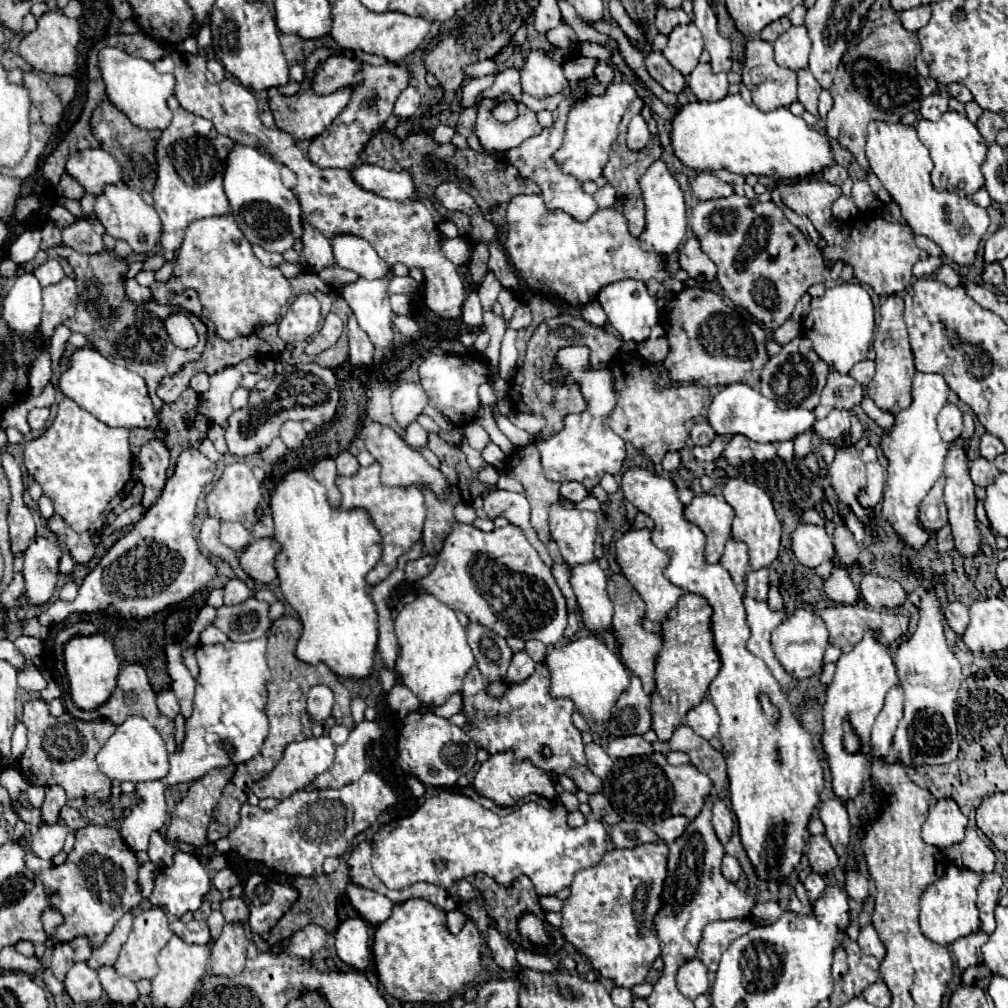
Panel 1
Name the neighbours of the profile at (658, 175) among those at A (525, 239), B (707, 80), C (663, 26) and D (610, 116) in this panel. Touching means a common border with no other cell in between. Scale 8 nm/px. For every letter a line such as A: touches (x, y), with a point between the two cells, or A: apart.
A: touches (650, 251)
B: apart
C: apart
D: apart

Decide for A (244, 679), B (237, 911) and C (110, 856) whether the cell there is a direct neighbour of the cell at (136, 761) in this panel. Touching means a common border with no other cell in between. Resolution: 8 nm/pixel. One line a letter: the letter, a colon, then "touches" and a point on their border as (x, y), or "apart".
A: touches (168, 766)
B: apart
C: apart

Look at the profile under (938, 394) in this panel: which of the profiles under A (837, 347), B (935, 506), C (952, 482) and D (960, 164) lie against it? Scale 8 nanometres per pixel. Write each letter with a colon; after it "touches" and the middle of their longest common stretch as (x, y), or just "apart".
A: apart
B: touches (920, 504)
C: touches (945, 459)
D: apart

